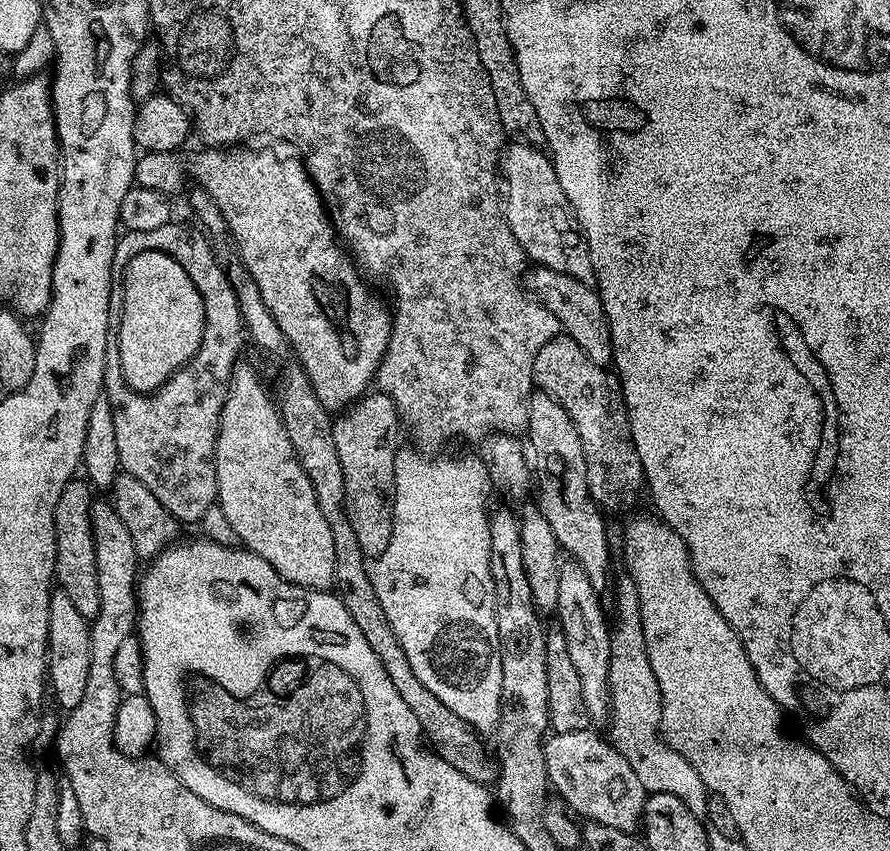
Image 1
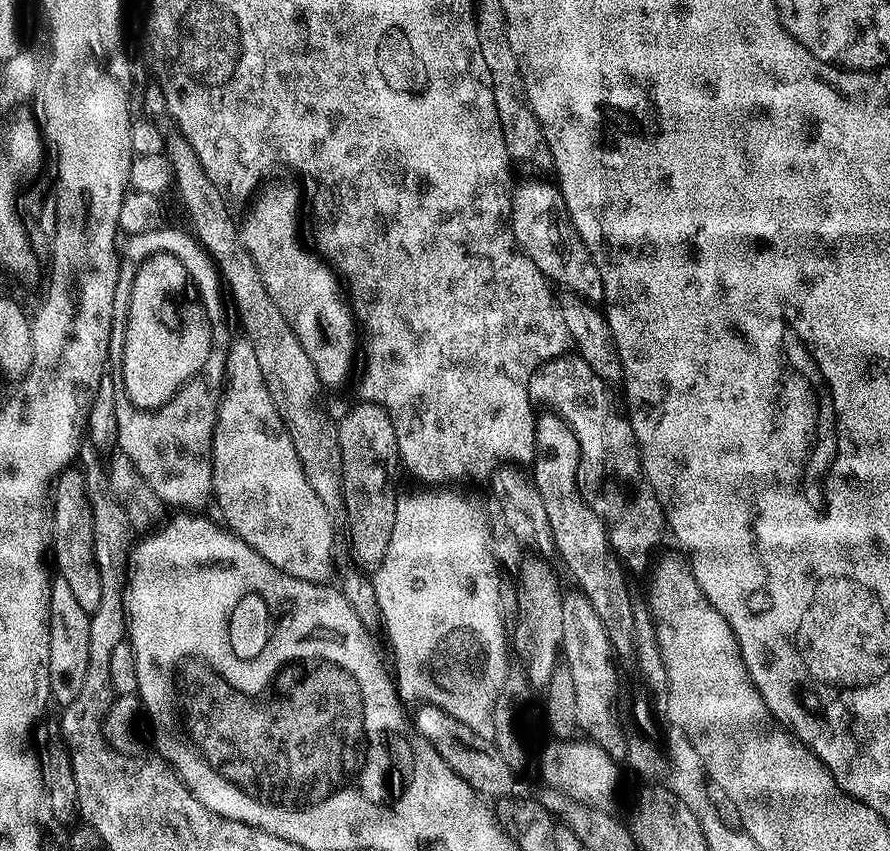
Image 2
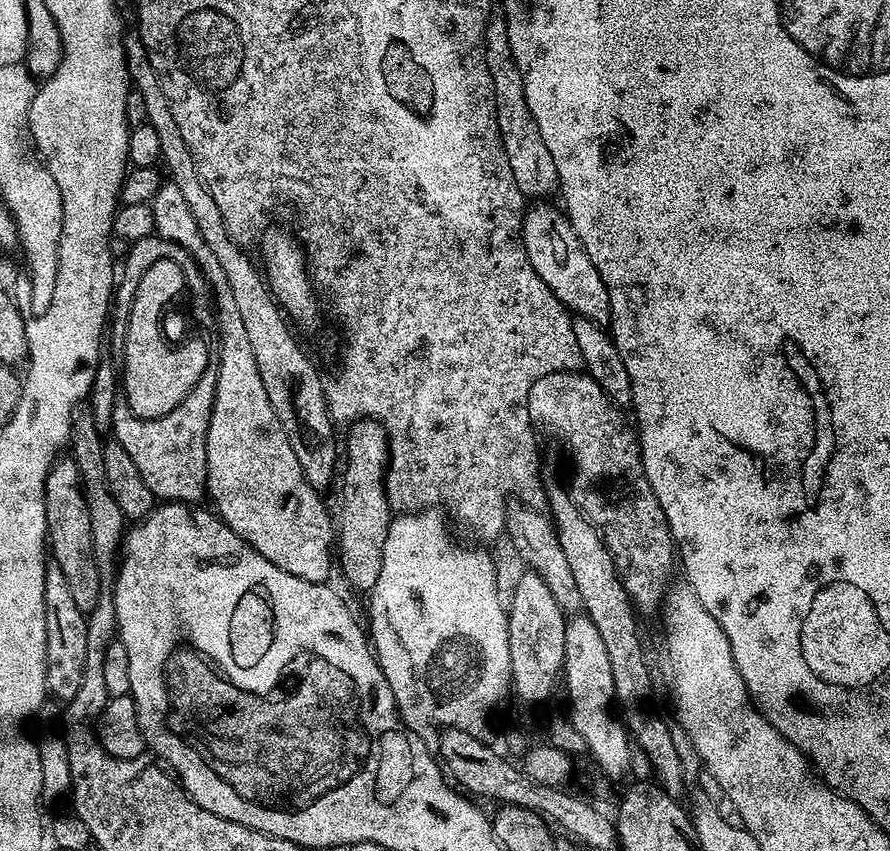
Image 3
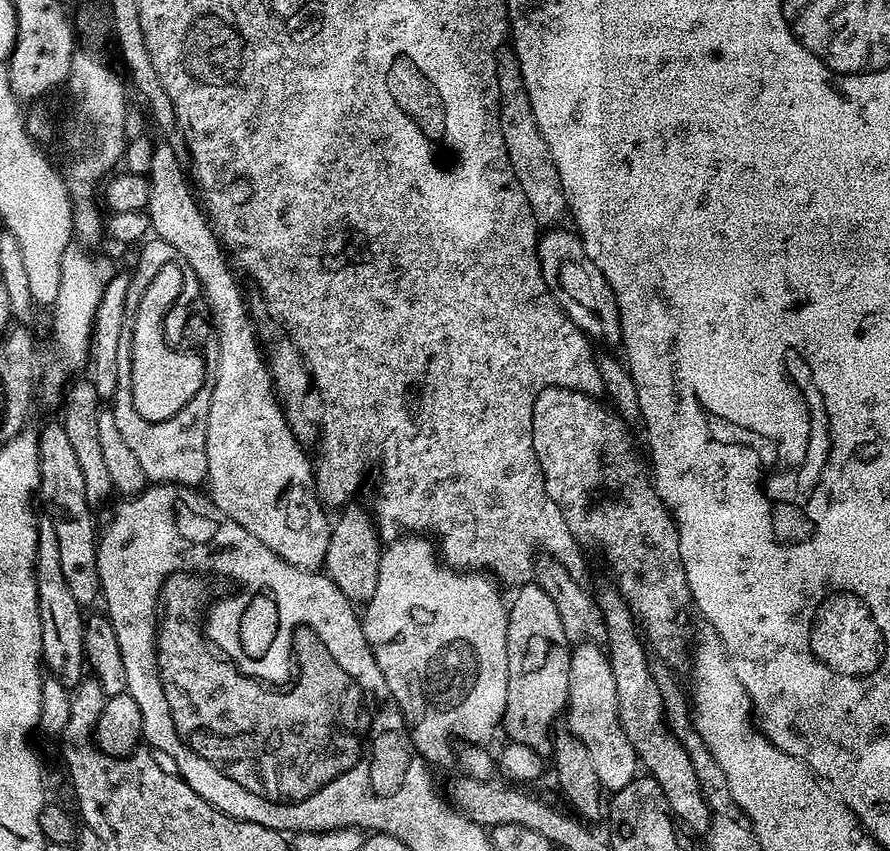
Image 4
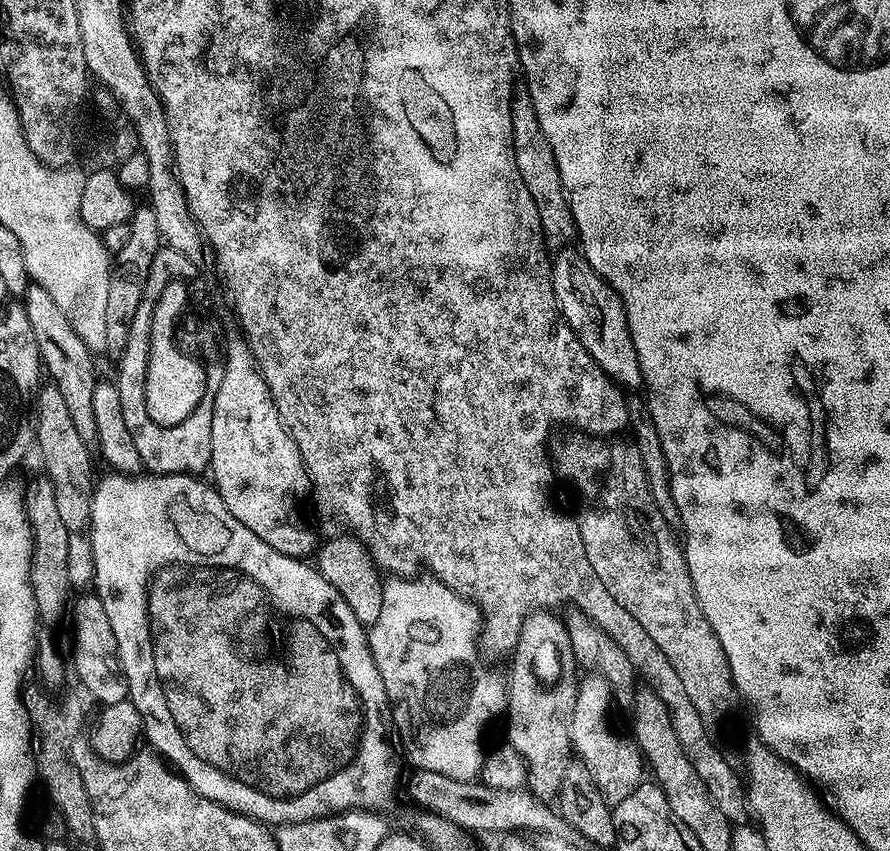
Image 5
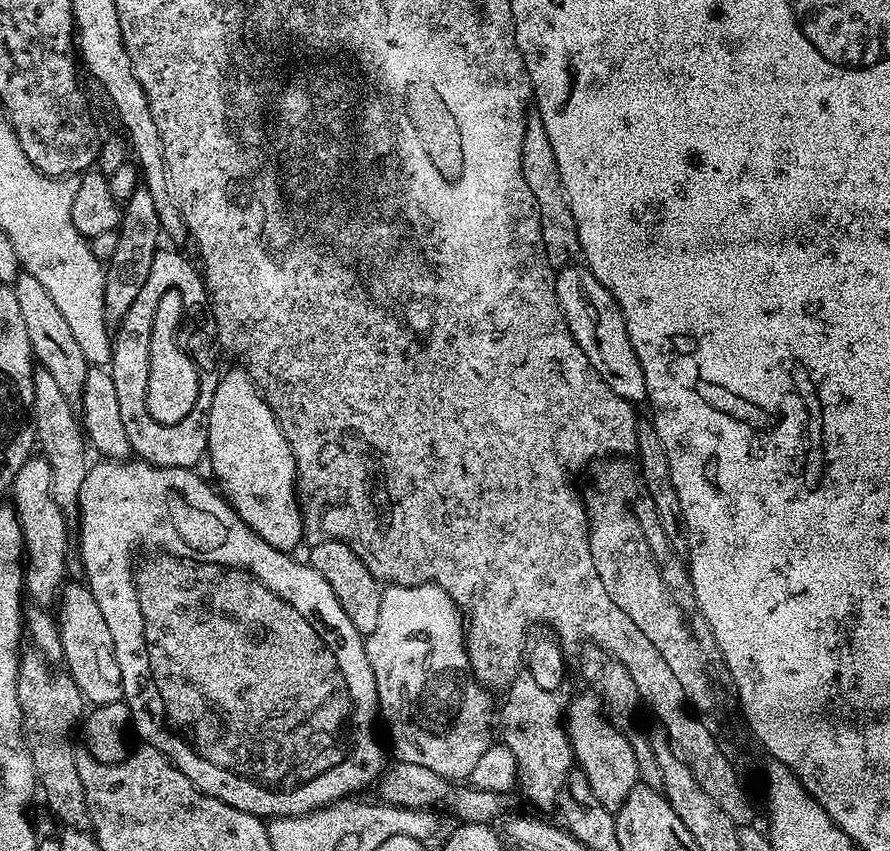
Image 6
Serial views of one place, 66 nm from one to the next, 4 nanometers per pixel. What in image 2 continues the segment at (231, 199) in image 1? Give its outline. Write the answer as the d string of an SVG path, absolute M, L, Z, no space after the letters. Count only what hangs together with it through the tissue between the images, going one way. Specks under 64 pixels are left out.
M276 184L273 188L268 188L256 201L252 204L252 209L245 214L244 220L239 221L240 240L246 246L246 250L250 254L250 258L254 260L254 266L258 266L258 274L262 274L262 286L266 286L266 294L270 294L270 298L274 300L274 306L278 306L278 310L282 312L282 318L286 318L286 322L290 326L290 330L294 330L294 334L298 338L298 342L302 342L302 350L306 350L306 354L310 358L310 362L314 364L314 370L318 372L318 378L321 385L336 388L348 375L352 372L352 359L357 359L358 344L356 348L356 332L358 336L358 321L352 311L352 305L346 299L345 293L342 291L341 281L338 279L337 273L319 255L310 253L304 249L304 244L300 241L300 196L288 184Z

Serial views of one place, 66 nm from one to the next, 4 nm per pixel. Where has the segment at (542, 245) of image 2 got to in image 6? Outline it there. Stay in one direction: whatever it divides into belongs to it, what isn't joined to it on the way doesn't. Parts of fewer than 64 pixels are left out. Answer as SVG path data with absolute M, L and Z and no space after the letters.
M580 262L561 267L555 273L555 278L560 309L570 334L574 334L586 358L590 358L590 366L598 370L602 382L606 382L606 386L610 386L618 398L629 402L647 401L646 374L642 374L642 362L638 362L638 354L634 354L634 346L630 346L624 315L610 290L606 290L606 286L602 286L592 271Z

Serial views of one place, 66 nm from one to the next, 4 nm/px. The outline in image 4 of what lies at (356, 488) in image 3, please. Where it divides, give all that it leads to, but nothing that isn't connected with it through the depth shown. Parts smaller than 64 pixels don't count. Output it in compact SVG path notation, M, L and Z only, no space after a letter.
M347 507L339 513L340 521L337 524L335 521L332 528L323 571L353 605L360 606L374 598L374 586L378 586L382 541L373 513L369 509L367 512L364 508L356 507Z

